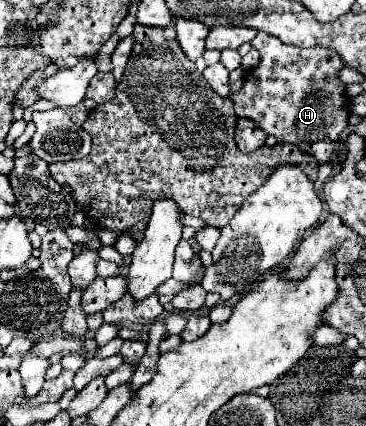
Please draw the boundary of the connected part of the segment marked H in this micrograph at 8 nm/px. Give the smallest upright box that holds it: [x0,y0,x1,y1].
[229,32,349,164]

